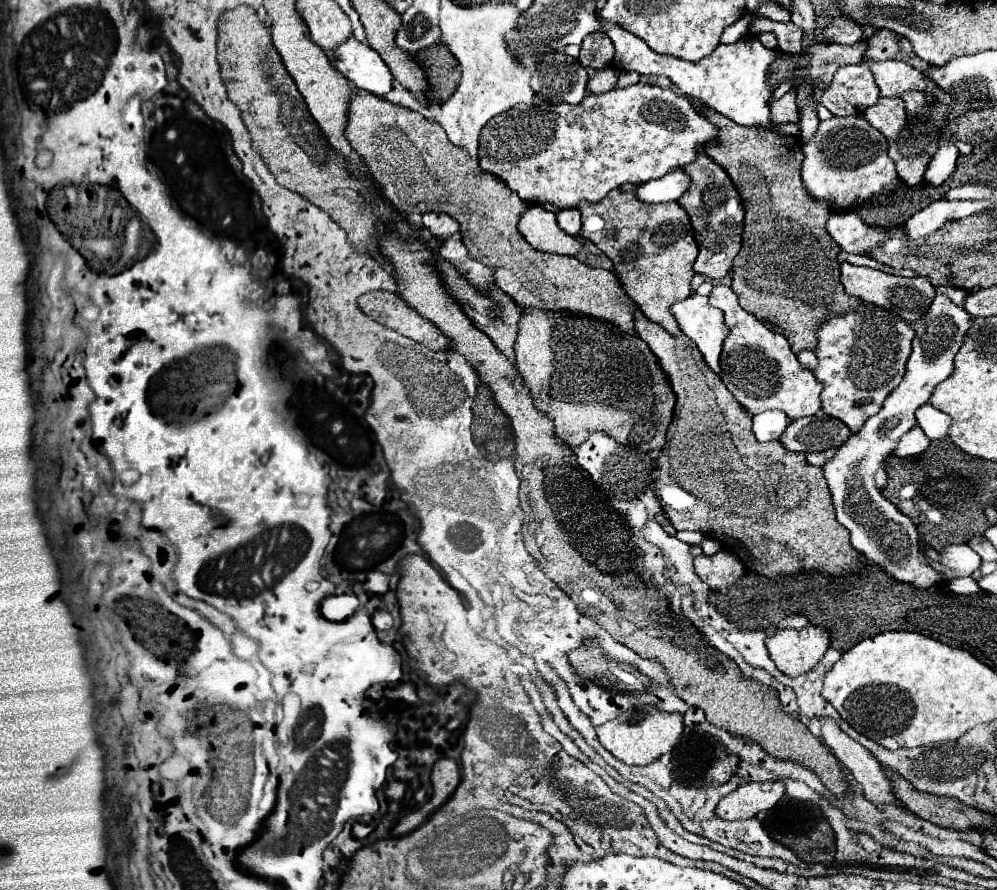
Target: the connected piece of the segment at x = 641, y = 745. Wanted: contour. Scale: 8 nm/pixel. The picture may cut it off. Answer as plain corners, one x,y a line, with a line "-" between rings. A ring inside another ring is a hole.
643,705
635,713
633,709
629,709
621,717
599,725
597,737
599,737
599,743
619,761
627,765
649,765
651,761
659,759
661,755
669,753
675,747
681,731
683,731
681,713
663,713
651,705

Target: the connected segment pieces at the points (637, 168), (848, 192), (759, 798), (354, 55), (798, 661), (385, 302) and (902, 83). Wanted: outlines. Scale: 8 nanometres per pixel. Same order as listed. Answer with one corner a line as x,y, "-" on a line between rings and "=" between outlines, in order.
635,83
625,89
611,89
603,95
587,95
579,105
515,105
493,117
479,137
479,165
483,171
505,181
523,201
531,205
553,203
557,209
575,209
581,201
597,203
611,189
623,183
647,183
661,179
673,169
695,161
697,153
705,149
717,135
711,125
687,97
675,95
671,89
657,85
=
853,115
853,117
833,117
829,121
821,121
815,137
803,145
803,165
801,165
801,177
807,187
807,191
821,201
827,201
831,209
835,211
851,211
861,203
867,203
883,193
897,191
903,183
897,177
895,163
887,155
887,139
873,129
863,115
=
783,781
743,783
717,803
715,815
727,821
749,819
755,817
759,811
773,809
783,795
785,795
=
349,37
333,51
333,67
355,87
383,97
391,91
391,71
377,51
=
807,625
799,631
781,629
765,639
771,659
789,677
811,671
829,647
829,633
821,627
=
391,291
365,293
359,297
359,307
363,309
363,313
373,317
381,325
433,351
449,349
449,339
435,325
431,325
425,317
421,317
411,307
407,307
407,303
=
865,61
873,71
875,83
883,97
901,97
907,91
921,91
935,95
929,91
925,75
915,67
903,61

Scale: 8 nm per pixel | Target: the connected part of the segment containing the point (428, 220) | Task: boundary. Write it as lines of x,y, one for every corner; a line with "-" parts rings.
423,213
423,225
439,241
445,241
445,239
449,239
451,235
455,235
459,231
457,221
453,221
445,213

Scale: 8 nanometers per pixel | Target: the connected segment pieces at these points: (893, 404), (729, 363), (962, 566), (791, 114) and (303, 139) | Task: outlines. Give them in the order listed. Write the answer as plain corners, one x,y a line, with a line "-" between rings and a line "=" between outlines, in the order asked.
937,297
929,311
917,323
913,323
913,351
907,361
907,373
899,387
883,401
881,411
865,421
863,429
859,429
841,447
837,447
835,457
823,467
833,495
837,521
849,529
851,545
891,577
903,583
911,583
919,589
929,589
931,585
941,583
943,577
921,557
917,529
911,519
903,515
891,501
887,501
875,487
875,473
885,457
895,451
901,435
905,435
917,423
917,407
925,405
935,385
953,373
953,357
959,351
969,325
971,315
965,313
963,307
953,305
947,297
=
715,285
709,293
709,305
723,311
725,325
729,327
727,341
723,341
721,353
721,381
739,401
739,405
751,413
763,413
769,409
783,411
791,421
799,417
815,415
821,409
821,389
809,369
803,369
797,355
791,351
787,339
767,329
751,313
743,311
737,303
737,295
727,285
=
953,544
941,553
941,563
947,567
947,573
943,573
943,577
951,579
971,575
979,569
981,559
973,549
969,549
968,544
=
791,89
789,93
785,93
781,99
771,103
771,123
775,125
783,125
783,123
797,123
799,121
799,113
797,113
797,103
795,103
795,89
=
247,5
221,13
217,29
217,61
229,101
233,101
243,113
243,123
251,133
255,151
263,155
263,161
273,177
277,177
277,183
297,191
327,211
331,219
345,229
355,249
369,255
379,253
381,233
377,233
377,219
391,223
391,217
397,217
397,211
377,197
369,179
365,181
351,175
343,165
343,157
329,147
325,135
297,91
295,81
273,47
271,29
259,19
257,11

